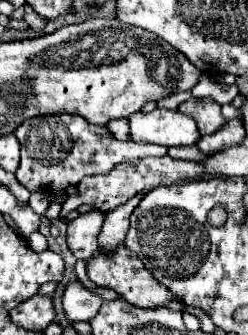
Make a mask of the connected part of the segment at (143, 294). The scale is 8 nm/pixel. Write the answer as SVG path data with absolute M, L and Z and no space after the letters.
M121 245L115 251L115 255L95 255L95 257L91 257L89 265L87 265L87 275L95 285L109 287L109 289L117 291L131 305L137 305L137 307L143 307L143 309L161 307L161 305L171 303L171 301L181 303L179 299L175 299L175 295L171 295L171 291L167 291L167 289L163 289L163 285L159 285L159 281L145 269L141 259L133 251L129 251L125 245Z

